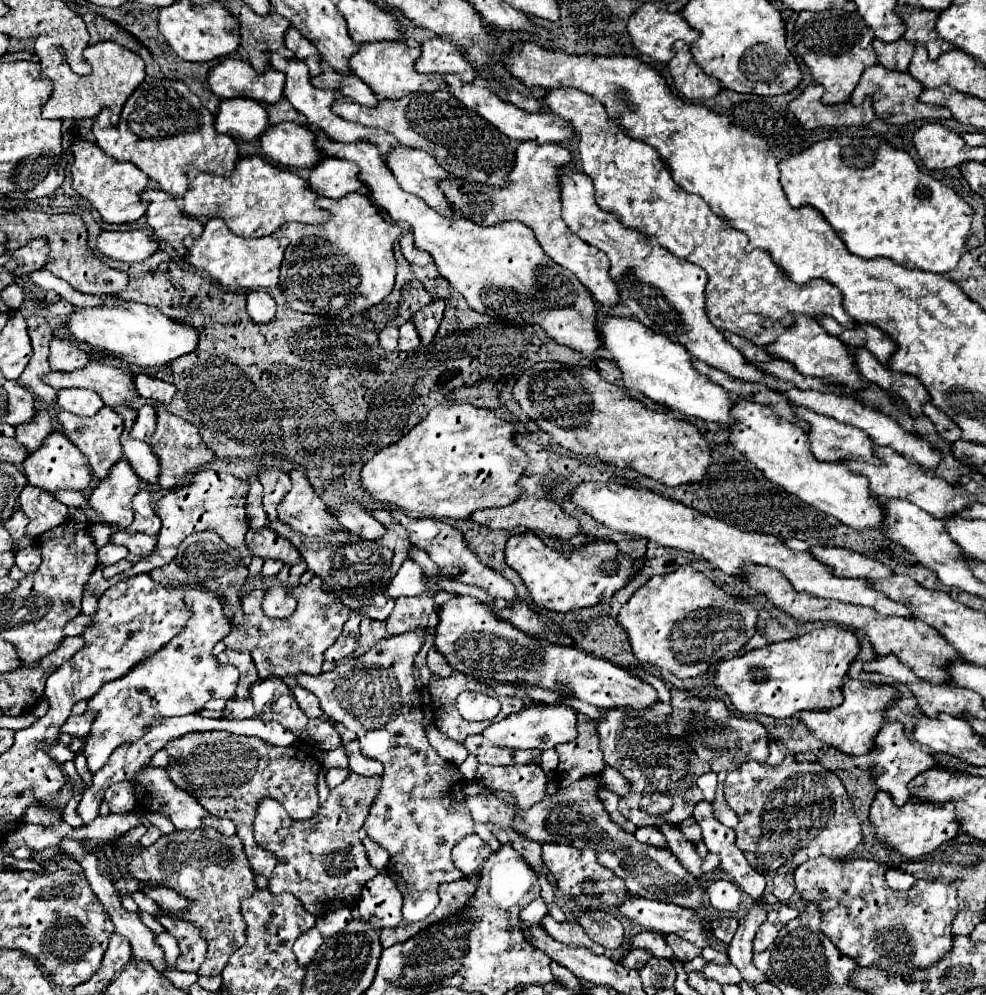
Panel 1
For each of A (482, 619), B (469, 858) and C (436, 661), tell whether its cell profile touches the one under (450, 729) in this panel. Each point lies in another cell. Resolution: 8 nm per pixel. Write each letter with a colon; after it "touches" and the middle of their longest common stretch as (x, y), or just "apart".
A: touches (469, 678)
B: apart
C: touches (442, 676)

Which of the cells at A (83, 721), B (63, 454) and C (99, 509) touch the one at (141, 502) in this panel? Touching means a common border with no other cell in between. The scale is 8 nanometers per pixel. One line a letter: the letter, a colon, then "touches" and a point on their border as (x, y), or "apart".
A: apart
B: apart
C: touches (131, 510)

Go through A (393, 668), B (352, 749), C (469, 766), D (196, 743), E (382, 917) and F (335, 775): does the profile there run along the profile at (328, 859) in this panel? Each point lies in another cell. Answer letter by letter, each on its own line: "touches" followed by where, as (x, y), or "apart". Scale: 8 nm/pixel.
A: touches (373, 801)
B: touches (364, 775)
C: apart
D: touches (287, 814)
E: touches (358, 900)
F: touches (341, 783)

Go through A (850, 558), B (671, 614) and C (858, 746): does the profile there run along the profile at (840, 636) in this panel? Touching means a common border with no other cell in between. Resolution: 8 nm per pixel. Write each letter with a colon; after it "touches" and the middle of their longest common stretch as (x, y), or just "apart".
A: apart
B: touches (734, 655)
C: touches (831, 707)

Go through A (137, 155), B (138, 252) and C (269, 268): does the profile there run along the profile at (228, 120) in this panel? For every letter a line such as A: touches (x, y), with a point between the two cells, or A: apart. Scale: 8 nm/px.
A: touches (218, 132)
B: apart
C: apart

